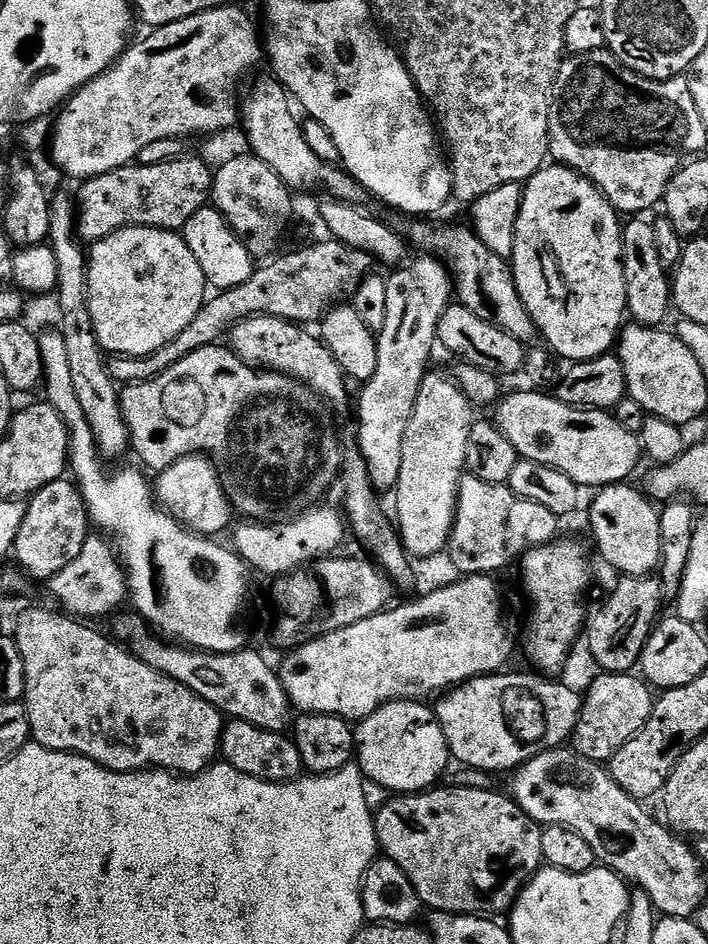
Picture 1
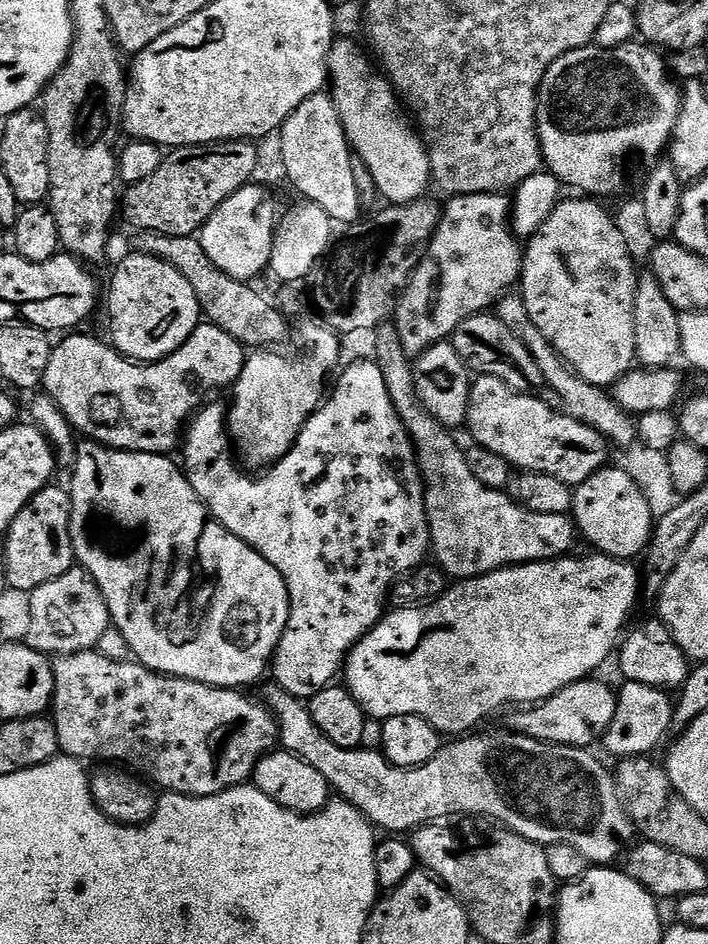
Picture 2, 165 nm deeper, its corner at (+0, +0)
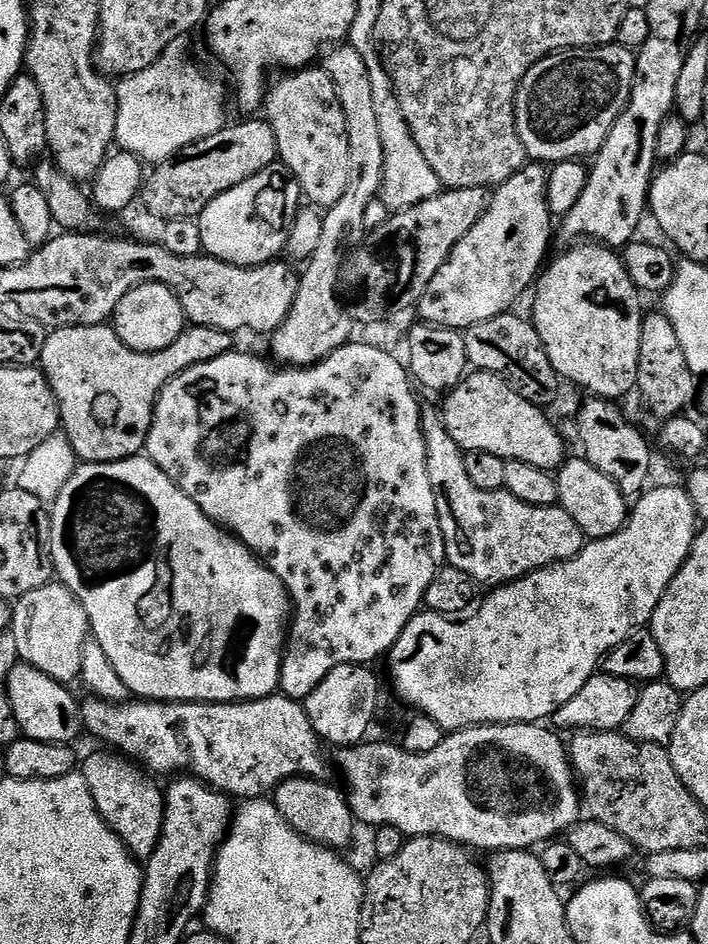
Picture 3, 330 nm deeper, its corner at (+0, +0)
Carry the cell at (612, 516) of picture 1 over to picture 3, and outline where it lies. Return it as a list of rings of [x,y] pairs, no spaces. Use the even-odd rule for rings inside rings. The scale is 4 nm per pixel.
[[[583,458],[565,459],[555,473],[555,478],[558,482],[559,507],[564,508],[566,514],[570,514],[570,518],[574,518],[574,522],[578,522],[578,526],[588,540],[610,538],[610,534],[616,534],[628,521],[629,497],[624,496],[622,490],[618,490],[618,486],[614,486],[614,482],[610,482],[610,478],[606,478],[606,474],[602,474],[602,470],[590,466],[588,460]]]

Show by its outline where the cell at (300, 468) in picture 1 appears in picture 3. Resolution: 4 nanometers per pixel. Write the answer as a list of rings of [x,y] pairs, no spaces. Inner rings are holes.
[[[107,323],[102,324],[73,324],[71,328],[58,328],[49,331],[46,338],[46,346],[42,346],[42,354],[38,361],[38,367],[45,376],[48,377],[50,386],[54,390],[54,398],[60,407],[60,422],[62,430],[70,438],[70,446],[74,450],[77,461],[86,464],[105,464],[106,462],[114,462],[115,460],[128,460],[132,456],[139,456],[145,451],[150,426],[152,425],[152,408],[156,405],[156,397],[159,396],[162,389],[177,376],[179,372],[185,372],[190,366],[206,362],[210,358],[218,358],[222,354],[233,351],[234,344],[233,333],[223,332],[222,330],[214,330],[206,326],[188,326],[182,334],[178,334],[178,338],[174,342],[170,342],[170,346],[166,346],[166,350],[158,350],[157,352],[139,352],[138,350],[130,350],[130,346],[126,346],[126,342],[122,342],[122,338],[118,338],[115,328]]]

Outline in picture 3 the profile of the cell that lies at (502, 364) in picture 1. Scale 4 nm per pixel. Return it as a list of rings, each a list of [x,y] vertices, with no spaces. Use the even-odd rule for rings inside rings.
[[[516,315],[486,318],[486,322],[471,324],[469,328],[463,329],[469,365],[481,372],[492,372],[500,376],[515,392],[522,394],[526,402],[549,406],[555,402],[560,392],[561,378],[554,370],[531,319],[524,317],[523,320]]]

